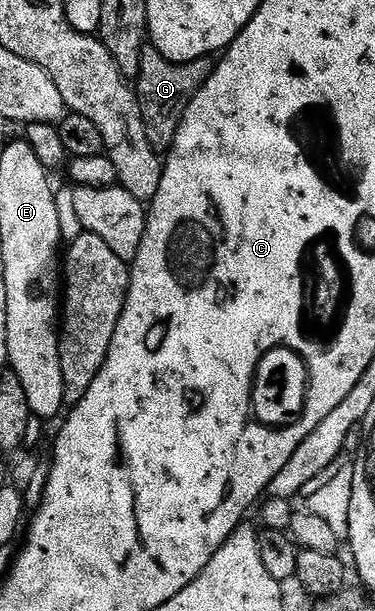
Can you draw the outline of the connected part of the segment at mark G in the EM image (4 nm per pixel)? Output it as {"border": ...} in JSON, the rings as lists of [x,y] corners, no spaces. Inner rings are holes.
{"border":[[[148,45],[143,48],[137,76],[137,82],[139,82],[139,87],[137,83],[137,98],[143,124],[152,147],[170,148],[185,109],[189,109],[193,97],[203,88],[205,81],[209,81],[216,66],[216,60],[211,57],[195,59],[191,63],[170,63],[156,47]]]}

